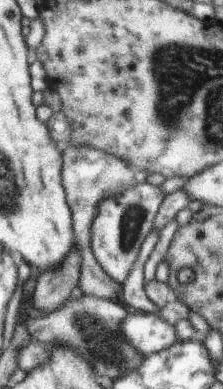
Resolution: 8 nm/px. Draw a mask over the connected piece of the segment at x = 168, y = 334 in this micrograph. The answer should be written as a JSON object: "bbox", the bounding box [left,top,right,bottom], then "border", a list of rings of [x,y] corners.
{"bbox":[122,311,176,356],"border":[[[128,311],[122,320],[122,336],[126,336],[129,344],[145,356],[160,352],[176,342],[174,325],[164,322],[162,318],[150,313]]]}

